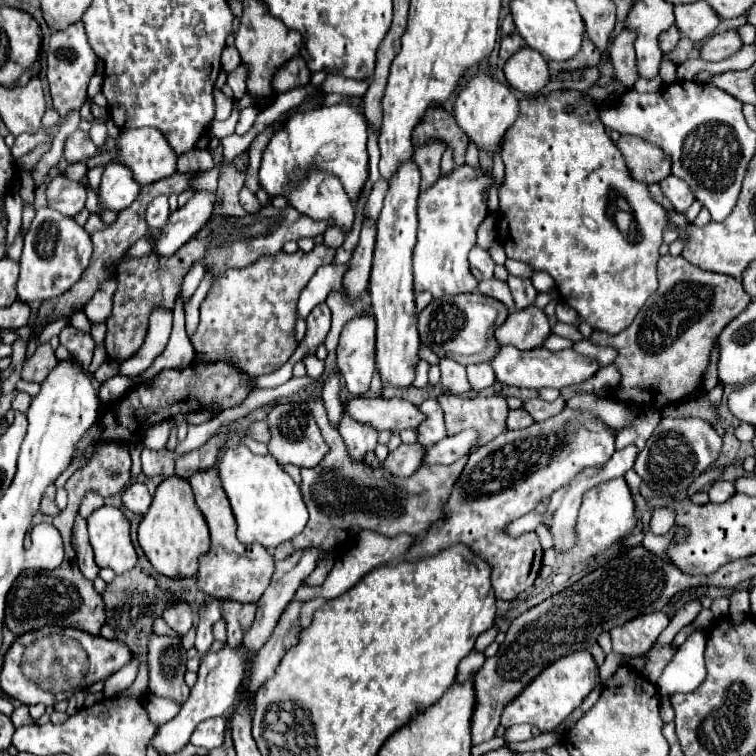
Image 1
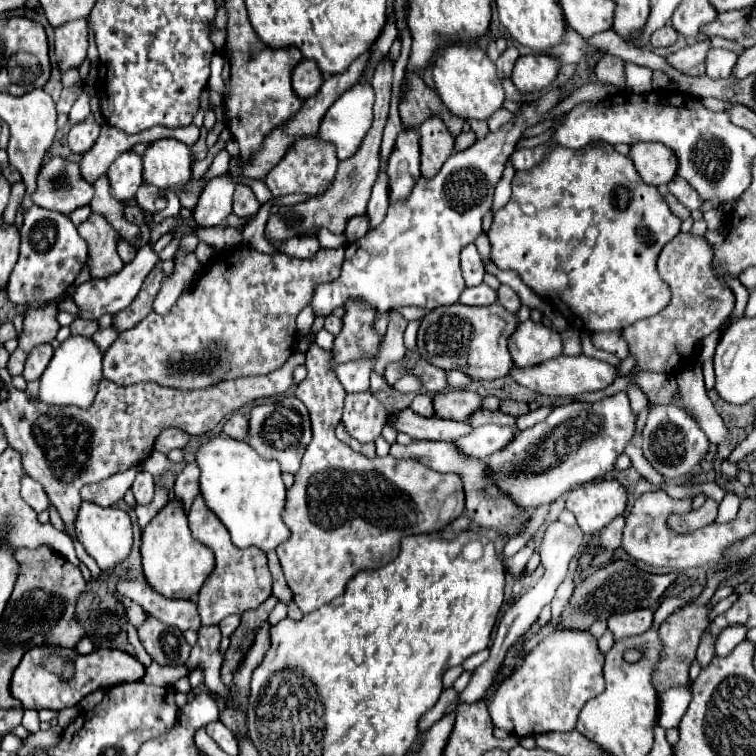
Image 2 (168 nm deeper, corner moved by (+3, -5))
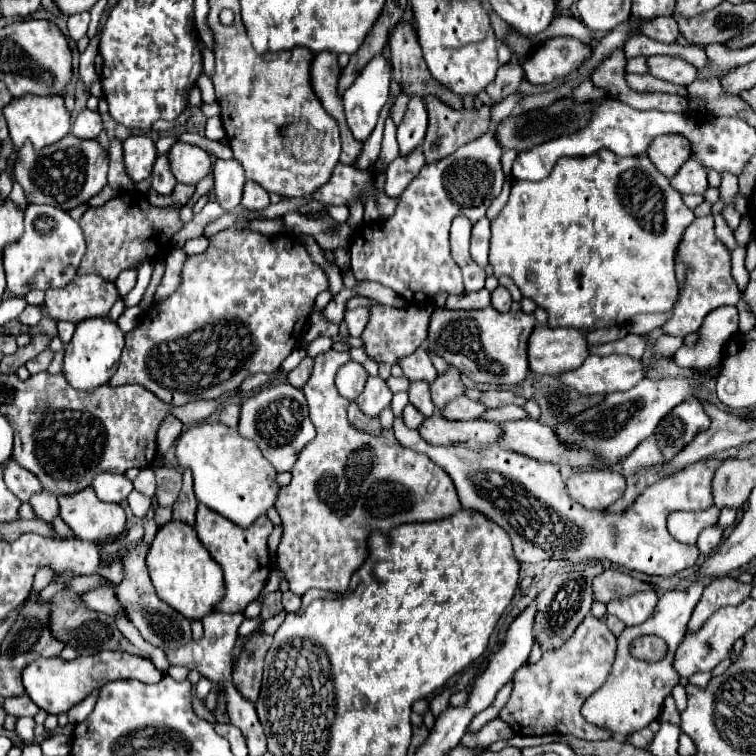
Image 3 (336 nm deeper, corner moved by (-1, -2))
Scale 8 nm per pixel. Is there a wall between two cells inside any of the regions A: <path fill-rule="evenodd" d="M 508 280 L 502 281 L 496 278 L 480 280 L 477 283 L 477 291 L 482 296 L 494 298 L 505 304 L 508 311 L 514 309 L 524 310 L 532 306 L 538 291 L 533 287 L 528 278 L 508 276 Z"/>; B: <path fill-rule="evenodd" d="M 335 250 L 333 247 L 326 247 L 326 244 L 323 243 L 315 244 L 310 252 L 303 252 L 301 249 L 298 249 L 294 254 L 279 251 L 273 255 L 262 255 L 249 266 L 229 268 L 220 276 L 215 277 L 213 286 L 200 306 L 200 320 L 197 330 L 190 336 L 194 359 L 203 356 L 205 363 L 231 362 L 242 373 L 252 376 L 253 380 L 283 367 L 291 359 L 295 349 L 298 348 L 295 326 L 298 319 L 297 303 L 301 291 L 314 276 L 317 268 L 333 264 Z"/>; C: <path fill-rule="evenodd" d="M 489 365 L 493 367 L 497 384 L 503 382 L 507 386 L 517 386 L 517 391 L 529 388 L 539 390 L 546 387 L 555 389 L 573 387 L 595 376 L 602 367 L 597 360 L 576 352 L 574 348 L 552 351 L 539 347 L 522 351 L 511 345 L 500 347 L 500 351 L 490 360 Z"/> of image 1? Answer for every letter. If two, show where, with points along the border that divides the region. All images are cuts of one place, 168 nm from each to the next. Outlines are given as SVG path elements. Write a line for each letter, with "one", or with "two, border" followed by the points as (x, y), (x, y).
A: two, border (506, 280), (510, 294), (514, 308)
B: one
C: one

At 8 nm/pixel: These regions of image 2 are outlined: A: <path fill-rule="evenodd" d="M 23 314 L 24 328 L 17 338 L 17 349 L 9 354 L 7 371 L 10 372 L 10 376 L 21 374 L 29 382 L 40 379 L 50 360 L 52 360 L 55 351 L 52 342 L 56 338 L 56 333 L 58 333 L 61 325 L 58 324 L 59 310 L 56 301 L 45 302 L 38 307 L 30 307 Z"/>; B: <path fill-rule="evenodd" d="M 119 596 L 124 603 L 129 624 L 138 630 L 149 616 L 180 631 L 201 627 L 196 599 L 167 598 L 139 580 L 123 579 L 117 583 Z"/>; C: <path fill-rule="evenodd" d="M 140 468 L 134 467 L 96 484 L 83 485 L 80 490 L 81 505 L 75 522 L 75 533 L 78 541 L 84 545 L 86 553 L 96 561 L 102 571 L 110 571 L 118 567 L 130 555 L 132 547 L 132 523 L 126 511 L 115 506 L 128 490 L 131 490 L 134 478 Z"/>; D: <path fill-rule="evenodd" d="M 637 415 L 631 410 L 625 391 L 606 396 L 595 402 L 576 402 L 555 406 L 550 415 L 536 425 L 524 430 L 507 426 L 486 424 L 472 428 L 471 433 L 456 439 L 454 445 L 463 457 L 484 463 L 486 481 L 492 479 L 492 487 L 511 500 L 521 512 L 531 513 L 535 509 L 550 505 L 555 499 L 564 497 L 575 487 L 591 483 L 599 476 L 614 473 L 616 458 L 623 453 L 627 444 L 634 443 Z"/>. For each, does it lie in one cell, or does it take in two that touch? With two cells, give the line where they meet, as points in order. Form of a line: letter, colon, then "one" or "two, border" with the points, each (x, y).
A: two, border (51, 343), (43, 342), (38, 344), (27, 355), (21, 373)
B: two, border (120, 595), (137, 602), (149, 615)
C: two, border (81, 502), (85, 500), (100, 506), (114, 506)
D: two, border (517, 430), (509, 441), (494, 451), (484, 462)

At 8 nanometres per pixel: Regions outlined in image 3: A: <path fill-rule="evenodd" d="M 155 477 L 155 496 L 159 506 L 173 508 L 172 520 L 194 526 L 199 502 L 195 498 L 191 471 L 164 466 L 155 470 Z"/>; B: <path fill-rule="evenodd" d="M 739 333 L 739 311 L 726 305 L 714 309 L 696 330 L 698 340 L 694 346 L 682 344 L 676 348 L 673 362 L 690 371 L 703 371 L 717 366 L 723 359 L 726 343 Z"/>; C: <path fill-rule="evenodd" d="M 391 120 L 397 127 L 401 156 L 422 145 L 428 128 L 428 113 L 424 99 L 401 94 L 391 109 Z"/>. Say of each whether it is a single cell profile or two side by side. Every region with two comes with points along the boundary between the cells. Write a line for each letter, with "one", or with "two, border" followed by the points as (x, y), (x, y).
A: two, border (183, 471), (179, 494), (172, 507)
B: one
C: two, border (410, 97), (403, 117), (396, 126)

